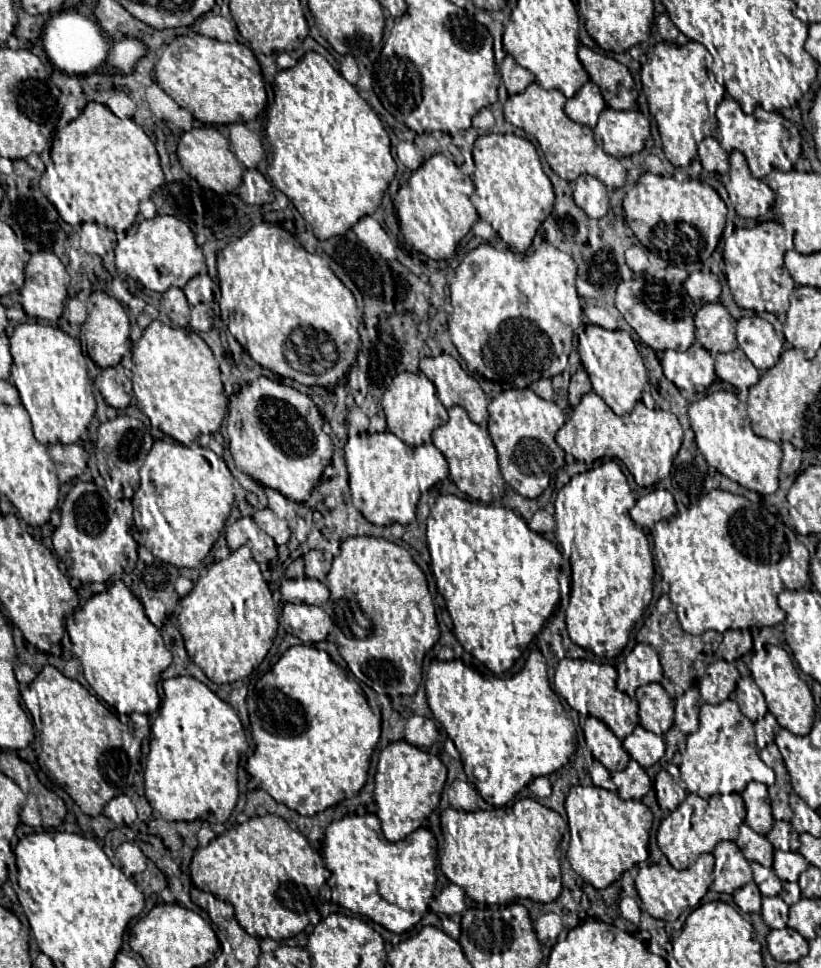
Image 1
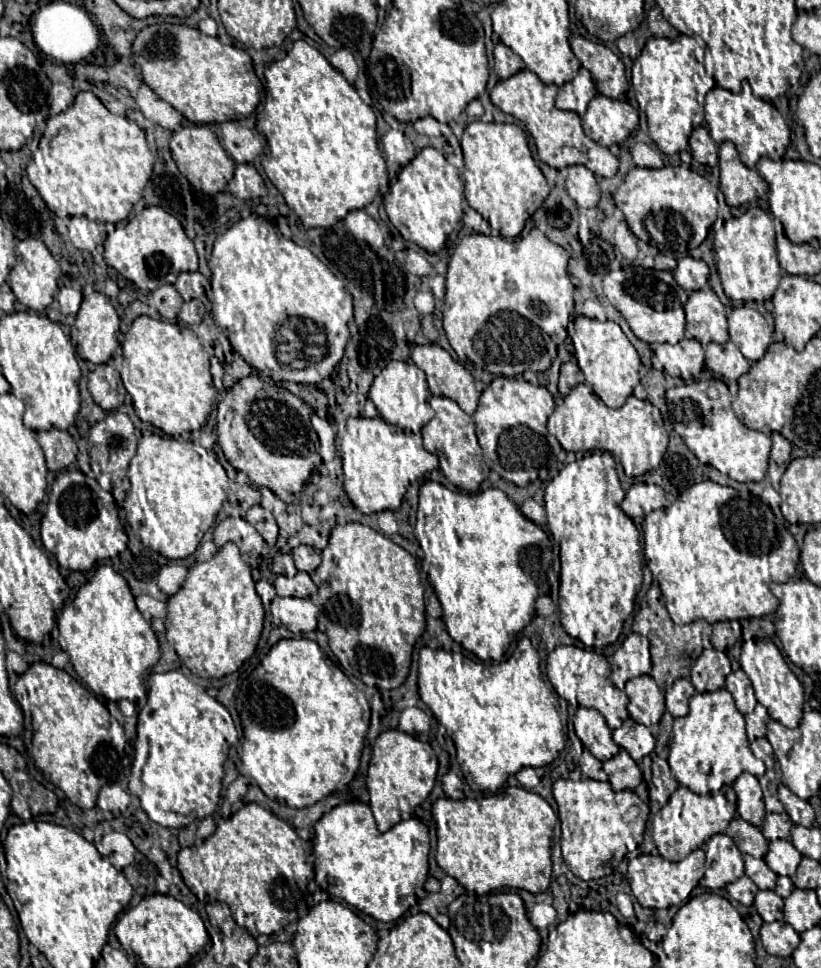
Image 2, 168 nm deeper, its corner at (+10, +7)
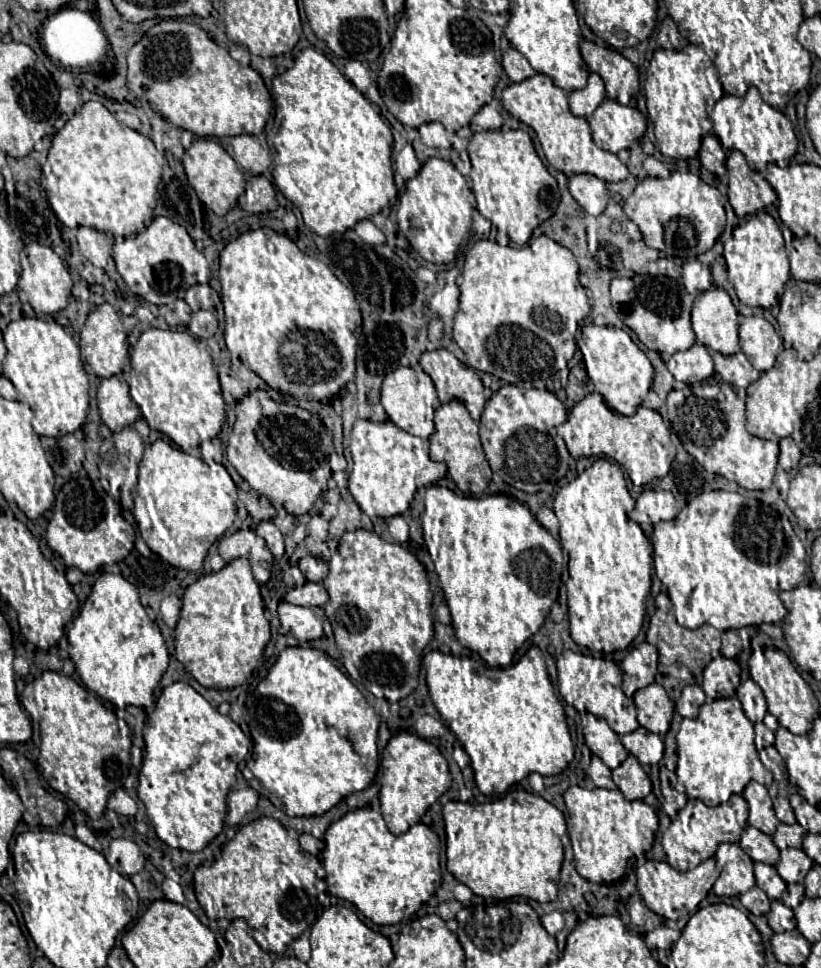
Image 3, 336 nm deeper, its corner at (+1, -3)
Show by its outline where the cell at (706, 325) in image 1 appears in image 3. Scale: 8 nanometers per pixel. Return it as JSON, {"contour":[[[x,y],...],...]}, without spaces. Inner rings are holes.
{"contour":[[[711,288],[699,294],[693,304],[691,324],[697,342],[721,354],[737,354],[737,310],[723,288]]]}

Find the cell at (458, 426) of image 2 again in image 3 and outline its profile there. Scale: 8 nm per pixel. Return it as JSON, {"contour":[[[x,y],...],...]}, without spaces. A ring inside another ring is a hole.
{"contour":[[[453,400],[453,402],[441,404],[435,410],[435,428],[437,428],[437,432],[429,438],[429,442],[431,442],[429,458],[433,462],[447,464],[449,476],[453,478],[453,482],[457,484],[457,488],[463,494],[471,494],[471,496],[483,494],[491,482],[491,468],[489,468],[489,462],[487,462],[485,452],[479,442],[477,422],[469,416],[469,412],[465,410],[465,406],[461,402]]]}

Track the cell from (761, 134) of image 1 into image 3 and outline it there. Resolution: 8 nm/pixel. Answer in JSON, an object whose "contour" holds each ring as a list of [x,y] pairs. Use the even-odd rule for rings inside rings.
{"contour":[[[749,88],[743,98],[725,94],[711,112],[711,122],[715,136],[719,138],[725,150],[739,150],[745,154],[749,168],[755,172],[763,172],[767,164],[787,166],[797,150],[797,136],[793,132],[791,122],[783,112],[765,104],[755,88]]]}

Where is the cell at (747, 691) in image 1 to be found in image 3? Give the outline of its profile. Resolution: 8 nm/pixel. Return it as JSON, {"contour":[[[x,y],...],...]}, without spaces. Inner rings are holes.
{"contour":[[[749,678],[737,686],[737,698],[743,704],[743,712],[751,722],[761,722],[763,716],[767,714],[765,706],[765,696],[761,688]]]}

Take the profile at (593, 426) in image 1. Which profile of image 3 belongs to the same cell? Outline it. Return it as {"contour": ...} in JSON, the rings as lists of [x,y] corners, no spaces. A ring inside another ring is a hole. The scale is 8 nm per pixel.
{"contour":[[[599,392],[587,394],[571,408],[567,422],[557,426],[557,436],[565,440],[567,450],[573,458],[605,456],[615,460],[629,474],[635,486],[643,486],[655,478],[667,476],[671,462],[675,460],[675,450],[669,440],[669,428],[665,426],[659,412],[639,406],[633,416],[621,416],[605,404]]]}

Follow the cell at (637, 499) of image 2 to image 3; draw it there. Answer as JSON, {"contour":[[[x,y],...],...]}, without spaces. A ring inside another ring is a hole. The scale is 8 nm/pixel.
{"contour":[[[647,490],[637,498],[637,504],[629,518],[637,524],[657,524],[661,520],[673,520],[677,516],[675,504],[676,499],[671,492]]]}

